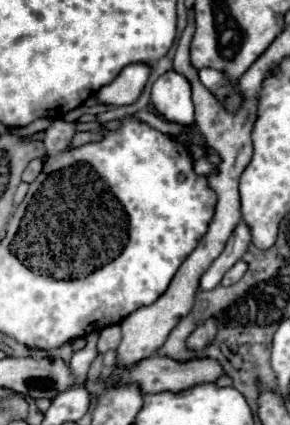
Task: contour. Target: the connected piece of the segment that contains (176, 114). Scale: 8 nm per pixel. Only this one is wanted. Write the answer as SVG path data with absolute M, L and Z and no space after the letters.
M168 71L152 85L150 103L166 121L194 125L194 105L190 99L190 83L184 75Z

